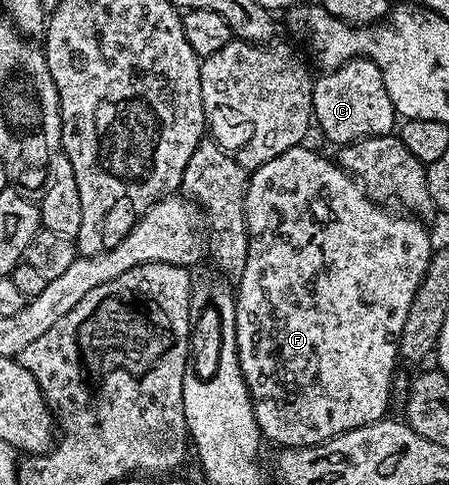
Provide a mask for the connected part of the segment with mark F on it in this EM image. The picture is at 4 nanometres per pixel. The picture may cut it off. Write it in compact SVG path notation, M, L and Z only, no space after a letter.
M305 144L292 147L288 151L284 151L284 155L276 155L276 159L268 159L268 163L264 163L259 169L253 170L249 174L248 184L246 186L246 230L248 231L248 255L244 263L244 271L241 277L236 281L236 345L238 347L238 362L240 369L246 380L246 386L250 392L250 398L254 400L254 414L256 415L256 423L258 429L262 432L263 438L267 442L275 441L278 447L289 447L292 449L301 449L303 445L321 445L322 442L330 437L335 437L341 433L352 431L356 427L364 427L373 421L381 421L387 416L386 408L390 405L390 384L394 381L394 364L399 364L398 356L398 339L402 335L404 327L404 319L408 319L408 311L412 307L412 299L416 299L416 291L420 287L420 283L424 279L424 275L428 271L428 263L432 256L432 244L430 245L430 233L425 229L421 220L415 219L410 215L402 215L406 217L393 217L379 202L374 201L366 190L342 168L341 165L330 161L326 157L321 157L314 149L306 149Z

